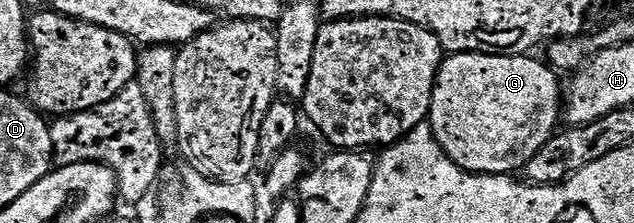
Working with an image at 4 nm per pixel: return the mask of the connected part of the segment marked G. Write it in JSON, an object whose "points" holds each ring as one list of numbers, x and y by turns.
{"points":[[457,53,439,66,429,124,435,142,458,169,476,175,518,174,545,147,547,140,555,136,561,125,560,74,540,58,539,61,535,55,497,57,493,53]]}

